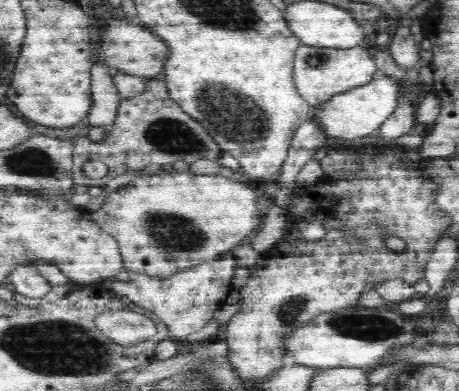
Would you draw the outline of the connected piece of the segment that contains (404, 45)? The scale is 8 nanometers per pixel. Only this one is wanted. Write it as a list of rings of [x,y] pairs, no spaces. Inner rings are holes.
[[[408,23],[391,33],[390,43],[387,48],[397,66],[403,69],[417,67],[417,63],[420,60],[421,46],[415,44],[415,40],[408,28]]]

